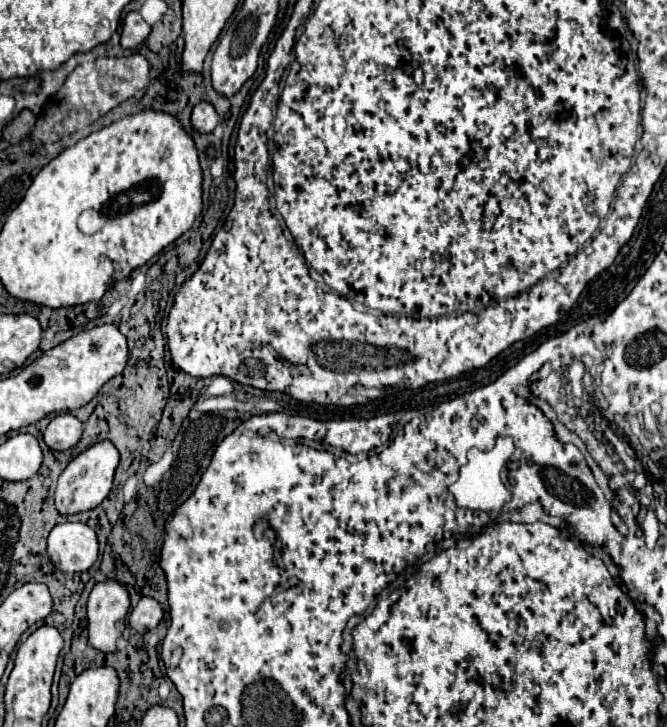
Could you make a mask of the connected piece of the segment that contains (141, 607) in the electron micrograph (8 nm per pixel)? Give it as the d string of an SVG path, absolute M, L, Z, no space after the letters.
M142 598L134 606L134 610L130 612L130 618L128 618L130 626L140 634L154 630L160 624L160 620L162 620L162 608L154 598Z

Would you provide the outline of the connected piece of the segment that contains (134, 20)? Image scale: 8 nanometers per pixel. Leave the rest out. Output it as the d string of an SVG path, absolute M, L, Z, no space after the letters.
M130 12L124 20L124 30L122 30L122 38L120 44L122 48L136 48L140 46L150 34L150 24L140 16L140 12Z

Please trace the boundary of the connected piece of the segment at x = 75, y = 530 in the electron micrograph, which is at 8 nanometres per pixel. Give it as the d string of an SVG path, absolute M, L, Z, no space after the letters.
M64 522L48 536L48 556L62 572L86 572L98 560L96 532L82 522Z

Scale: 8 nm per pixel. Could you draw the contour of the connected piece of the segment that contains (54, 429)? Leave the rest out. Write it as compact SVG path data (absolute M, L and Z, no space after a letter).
M58 414L44 430L44 442L50 450L68 450L78 444L82 436L82 422L72 414Z

